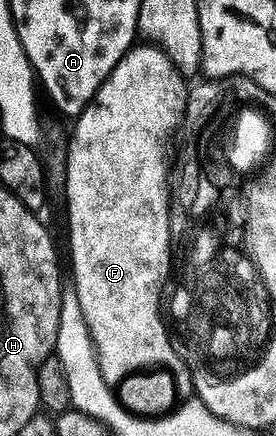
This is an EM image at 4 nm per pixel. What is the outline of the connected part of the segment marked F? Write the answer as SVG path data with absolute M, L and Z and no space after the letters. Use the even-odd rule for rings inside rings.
M137 44L130 48L126 54L119 60L119 64L115 64L115 68L107 76L107 80L99 88L99 92L95 92L95 96L91 101L85 105L85 111L82 114L77 115L75 121L72 123L73 126L73 138L68 139L67 147L68 154L66 155L66 184L63 191L63 198L65 202L69 205L69 258L73 261L73 282L71 282L72 289L77 291L79 298L79 308L83 312L83 320L87 324L89 329L89 335L93 341L93 350L97 354L97 363L99 364L99 372L101 373L101 378L106 382L109 387L113 388L118 385L121 381L124 380L129 374L136 374L138 371L148 371L150 368L164 368L173 374L173 378L177 383L177 392L181 396L189 396L194 393L192 376L191 372L187 368L185 361L181 359L175 352L175 348L171 344L169 339L169 331L167 329L167 323L164 318L161 316L161 308L163 305L163 287L170 281L171 278L171 247L169 245L169 207L171 205L171 194L169 198L169 137L177 130L177 125L184 123L187 118L187 103L188 103L188 94L189 90L187 89L187 80L185 77L177 71L175 64L164 54L159 47L152 44Z

